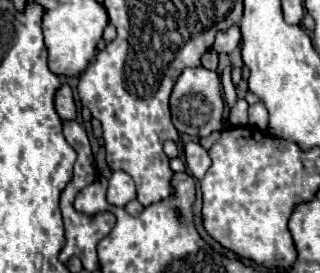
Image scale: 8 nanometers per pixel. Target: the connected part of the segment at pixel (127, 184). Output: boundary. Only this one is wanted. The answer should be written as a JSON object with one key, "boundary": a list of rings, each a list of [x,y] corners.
{"boundary":[[[114,172],[108,186],[108,202],[126,206],[130,200],[134,200],[134,180],[126,172]]]}

